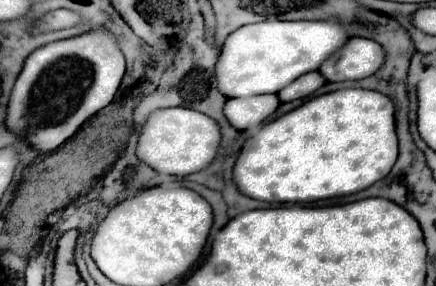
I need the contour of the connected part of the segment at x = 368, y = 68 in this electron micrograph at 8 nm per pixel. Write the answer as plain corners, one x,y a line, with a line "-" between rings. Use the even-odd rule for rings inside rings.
352,37
334,57
330,57
320,73
328,81
360,81
374,75
386,61
386,51
372,39

